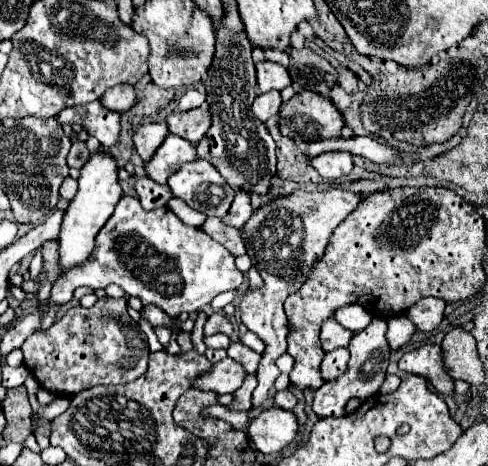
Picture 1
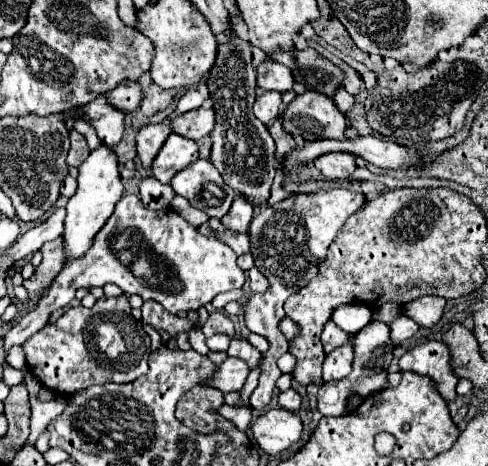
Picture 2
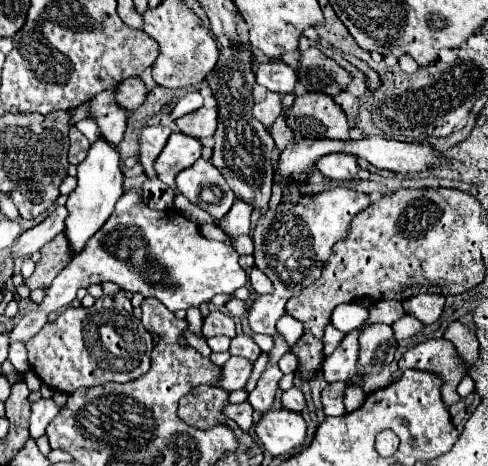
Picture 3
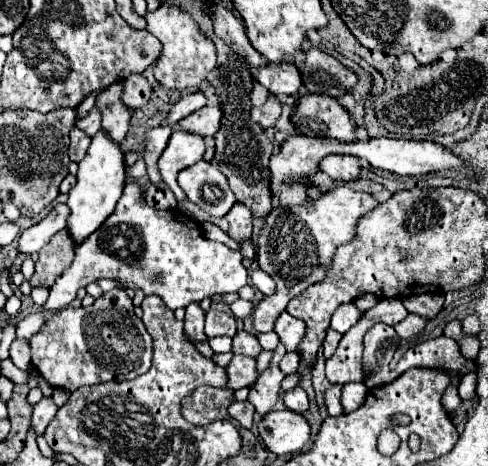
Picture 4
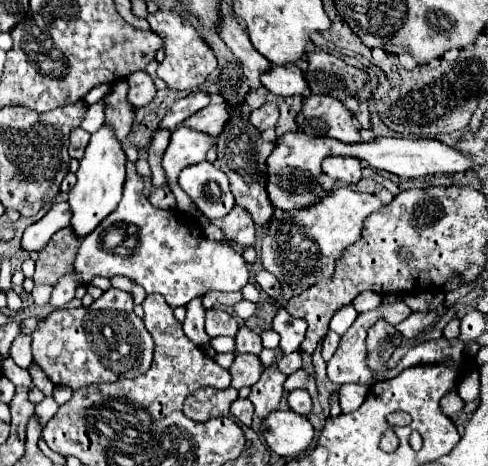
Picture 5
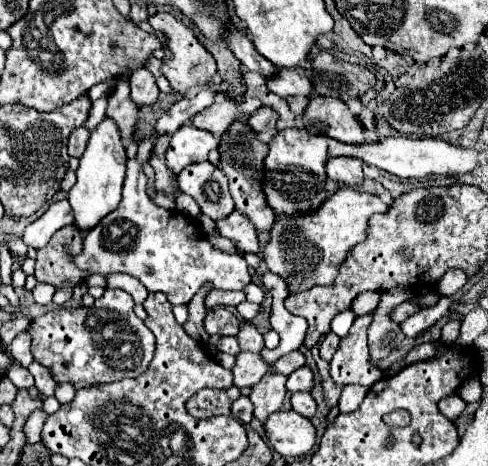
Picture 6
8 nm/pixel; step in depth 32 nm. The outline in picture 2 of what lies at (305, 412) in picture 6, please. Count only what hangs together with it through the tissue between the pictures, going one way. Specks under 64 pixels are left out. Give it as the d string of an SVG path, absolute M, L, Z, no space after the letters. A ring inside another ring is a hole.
M286 390L286 392L280 392L278 394L278 404L282 406L282 408L286 408L286 410L292 410L292 412L296 412L298 408L300 408L300 396L294 392L294 390Z

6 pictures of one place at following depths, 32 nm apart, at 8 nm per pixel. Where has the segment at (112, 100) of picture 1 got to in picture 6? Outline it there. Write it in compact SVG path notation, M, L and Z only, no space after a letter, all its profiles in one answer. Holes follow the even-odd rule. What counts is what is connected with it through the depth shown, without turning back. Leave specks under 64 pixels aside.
M140 68L130 74L130 98L138 106L148 106L154 104L158 98L158 86L154 82L154 76L146 70Z

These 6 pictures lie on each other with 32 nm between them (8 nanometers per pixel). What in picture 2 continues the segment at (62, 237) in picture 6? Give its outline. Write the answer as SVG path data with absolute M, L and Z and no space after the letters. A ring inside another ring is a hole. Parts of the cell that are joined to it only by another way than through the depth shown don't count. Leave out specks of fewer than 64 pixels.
M56 238L40 249L42 261L32 278L24 280L24 288L28 292L38 292L44 286L50 286L58 272L64 268L64 256L62 256L62 240Z

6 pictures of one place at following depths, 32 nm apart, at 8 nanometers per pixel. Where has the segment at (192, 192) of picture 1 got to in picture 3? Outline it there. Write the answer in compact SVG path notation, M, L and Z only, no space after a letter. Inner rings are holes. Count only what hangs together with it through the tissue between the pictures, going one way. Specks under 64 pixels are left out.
M202 158L176 176L176 188L192 204L206 210L216 220L220 220L236 200L220 170Z

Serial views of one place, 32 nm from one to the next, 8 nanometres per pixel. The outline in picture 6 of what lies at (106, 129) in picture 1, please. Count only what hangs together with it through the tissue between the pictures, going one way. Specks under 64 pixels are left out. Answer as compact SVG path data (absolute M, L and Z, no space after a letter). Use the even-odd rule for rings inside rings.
M118 81L108 98L106 116L116 122L122 140L130 140L134 132L134 124L138 120L138 106L130 99L129 82Z

